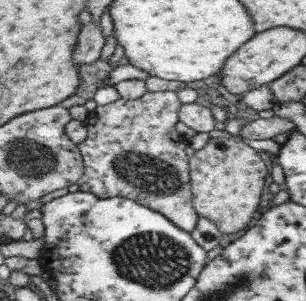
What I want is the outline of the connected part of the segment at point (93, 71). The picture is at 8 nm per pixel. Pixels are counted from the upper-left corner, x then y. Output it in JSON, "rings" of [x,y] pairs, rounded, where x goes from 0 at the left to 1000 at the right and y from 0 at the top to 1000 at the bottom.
{"rings":[[[314,196],[297,209],[278,209],[255,229],[258,282],[222,326],[203,329],[190,349],[222,362],[232,352],[268,352],[284,329],[301,329],[314,296],[350,286],[346,262],[353,243],[376,223],[412,209],[412,196],[395,196],[382,216],[363,216],[353,199]]]}

